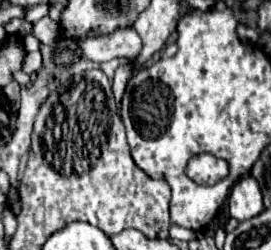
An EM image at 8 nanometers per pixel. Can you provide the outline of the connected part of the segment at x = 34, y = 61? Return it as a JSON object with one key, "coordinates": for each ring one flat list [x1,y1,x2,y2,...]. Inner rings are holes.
{"coordinates":[[38,51,36,53,26,53,24,63,22,63,22,71,26,71,28,75,32,75,40,67,40,63,42,63,42,59,40,59]]}

